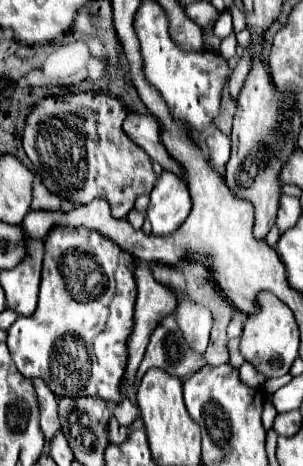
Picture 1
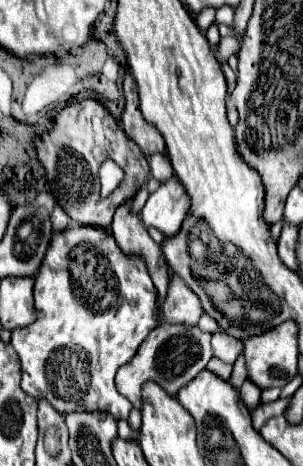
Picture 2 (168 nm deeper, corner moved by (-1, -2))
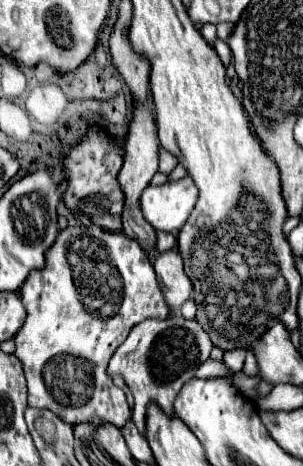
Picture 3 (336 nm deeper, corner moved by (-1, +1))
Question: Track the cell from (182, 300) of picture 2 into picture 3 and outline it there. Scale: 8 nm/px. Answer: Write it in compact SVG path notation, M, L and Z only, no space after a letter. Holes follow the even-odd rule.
M178 249L164 251L156 257L154 269L162 287L162 293L166 297L166 303L170 305L172 313L180 311L180 305L192 295L192 283L184 271L184 263Z

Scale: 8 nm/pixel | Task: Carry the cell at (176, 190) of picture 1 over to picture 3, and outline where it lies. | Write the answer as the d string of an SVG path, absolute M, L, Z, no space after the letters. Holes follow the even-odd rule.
M190 177L168 181L160 187L148 187L142 193L140 207L146 221L156 231L178 233L192 213L198 199L198 189Z

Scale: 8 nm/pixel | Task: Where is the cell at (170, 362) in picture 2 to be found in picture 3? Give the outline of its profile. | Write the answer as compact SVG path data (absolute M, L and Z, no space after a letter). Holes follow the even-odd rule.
M168 317L164 321L160 319L146 319L142 323L138 323L128 339L116 349L114 357L110 359L110 365L108 365L108 371L110 375L120 375L126 385L130 387L132 395L134 395L134 407L132 407L132 421L134 425L138 427L140 435L144 435L144 425L146 425L146 409L150 403L156 403L168 417L174 415L172 411L172 403L174 403L174 397L178 395L180 387L190 381L196 373L196 369L210 359L210 351L212 351L212 341L210 337L204 333L204 329L196 323L196 321L188 321L184 317Z

